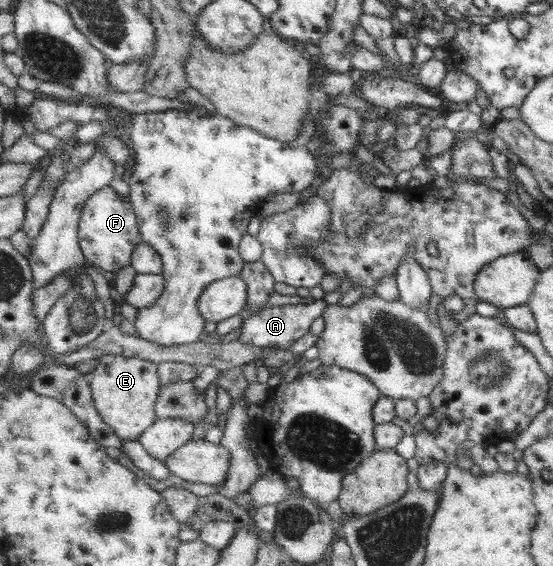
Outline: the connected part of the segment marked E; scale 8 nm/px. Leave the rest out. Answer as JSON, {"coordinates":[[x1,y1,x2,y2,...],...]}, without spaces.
{"coordinates":[[104,355,99,359,98,368,93,373,86,374,96,408,100,410,106,423,110,424,114,431,123,439,139,440,142,434,152,427,158,419,157,404,163,387,158,375,158,363,141,359,140,357,125,357,124,355]]}

